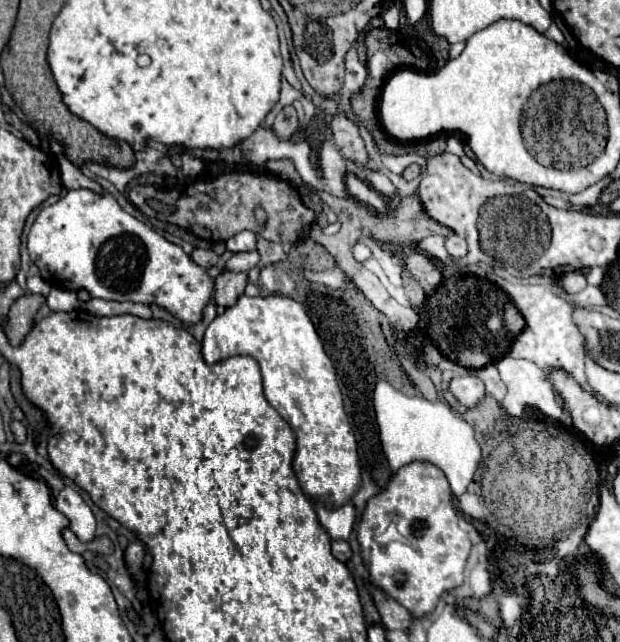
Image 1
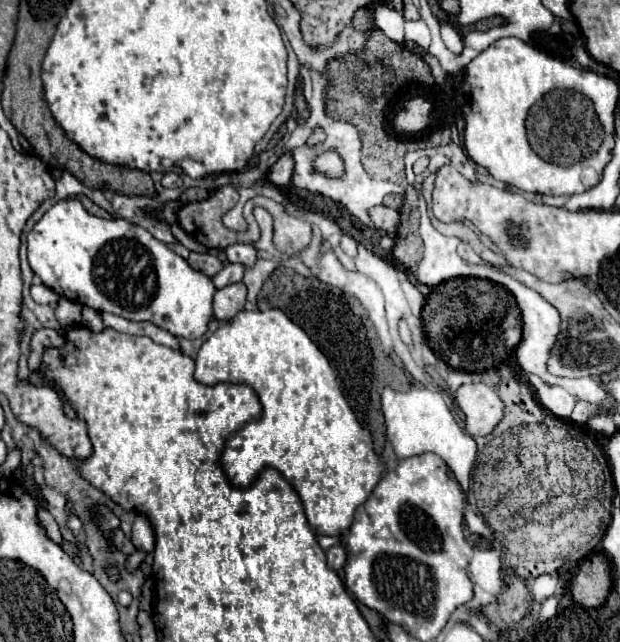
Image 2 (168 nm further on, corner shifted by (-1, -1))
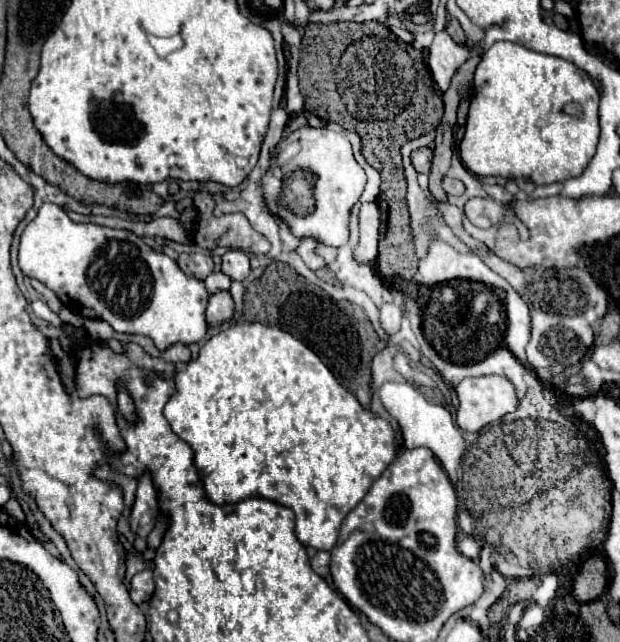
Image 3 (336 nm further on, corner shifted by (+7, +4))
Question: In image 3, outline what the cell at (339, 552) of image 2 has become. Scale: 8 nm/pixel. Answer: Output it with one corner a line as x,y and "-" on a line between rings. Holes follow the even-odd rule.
316,552
316,556
310,560
312,564
312,570
318,574
318,576
326,576
328,574
328,564
330,564
330,554
328,552

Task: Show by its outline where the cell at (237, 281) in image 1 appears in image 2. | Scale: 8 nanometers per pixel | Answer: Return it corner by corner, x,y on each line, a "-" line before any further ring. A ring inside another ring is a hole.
232,283
232,285
216,291
216,295
214,295
214,315
216,315
216,319
228,321
238,311
244,309
244,303
246,303
244,283

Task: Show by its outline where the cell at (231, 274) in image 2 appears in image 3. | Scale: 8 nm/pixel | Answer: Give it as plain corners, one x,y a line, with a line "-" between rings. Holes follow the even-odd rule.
212,272
206,280
204,280
204,284
206,284
206,290
210,292
210,294
214,294
214,292
218,292
218,290
228,290
230,288
230,278
226,276
226,274
222,274
222,272

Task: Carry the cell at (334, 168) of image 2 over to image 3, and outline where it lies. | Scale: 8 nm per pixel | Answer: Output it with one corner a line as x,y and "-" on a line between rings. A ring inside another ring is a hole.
302,126
296,132
292,132
290,140
300,142
300,152
296,156
292,156
286,164
272,160
268,174
260,182
266,210
270,214
278,216
282,222
286,222
290,232
298,238
314,238
320,244
336,246
336,248
344,246
348,242
350,210
360,200
362,190
366,186
366,172
354,160
350,140
342,132
332,132
332,130
326,130
326,128
310,128
310,126
-
296,170
312,172
312,174
318,176
318,182
316,182
316,212
314,214
299,217
280,206
278,202
282,188
284,188
284,178

